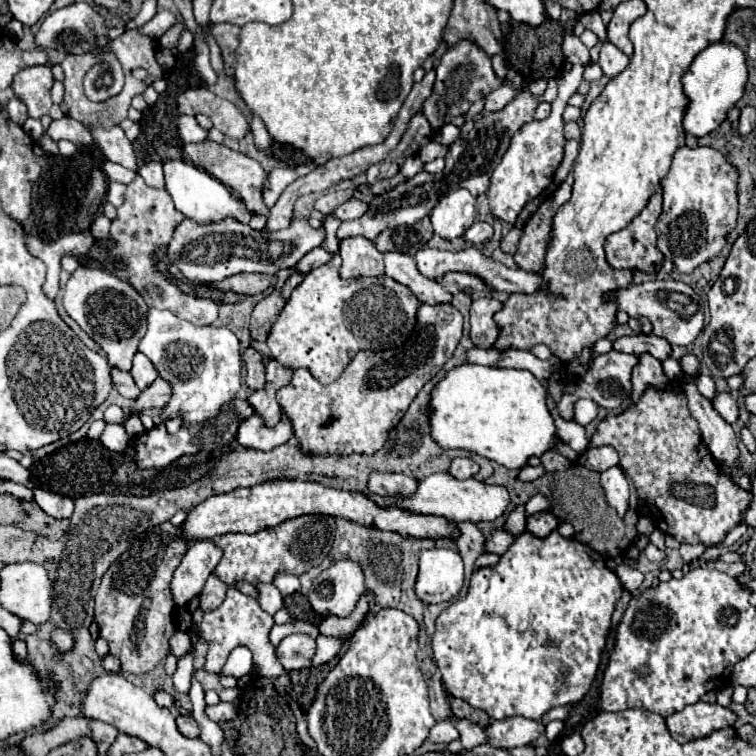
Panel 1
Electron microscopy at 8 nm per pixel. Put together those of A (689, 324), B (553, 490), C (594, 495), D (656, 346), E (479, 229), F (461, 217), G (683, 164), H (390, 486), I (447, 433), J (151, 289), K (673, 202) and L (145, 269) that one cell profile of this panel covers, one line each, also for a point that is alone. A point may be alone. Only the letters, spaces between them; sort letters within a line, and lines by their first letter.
A
B C
D
E
F
G K
H
I
J L

